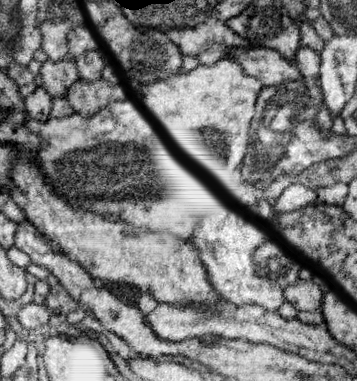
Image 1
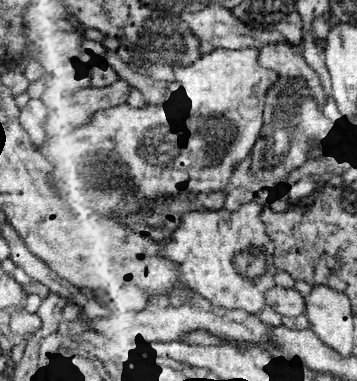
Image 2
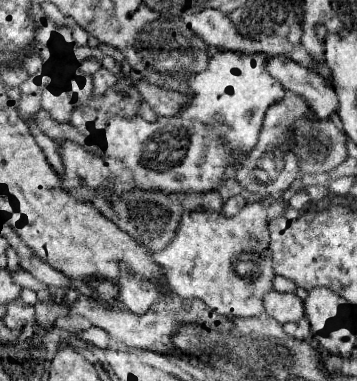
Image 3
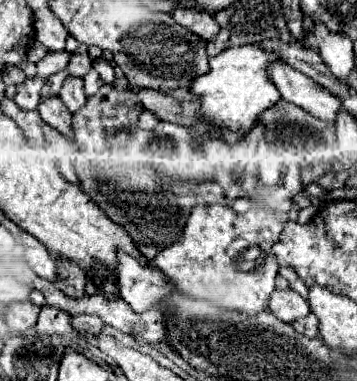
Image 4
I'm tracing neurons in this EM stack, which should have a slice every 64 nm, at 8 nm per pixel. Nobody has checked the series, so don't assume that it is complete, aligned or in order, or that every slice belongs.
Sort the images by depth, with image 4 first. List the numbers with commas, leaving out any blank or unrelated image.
4, 3, 2, 1

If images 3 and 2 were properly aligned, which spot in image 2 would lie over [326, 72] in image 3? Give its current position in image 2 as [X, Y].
[324, 67]

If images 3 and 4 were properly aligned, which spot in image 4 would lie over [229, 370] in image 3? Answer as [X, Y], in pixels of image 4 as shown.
[237, 370]

